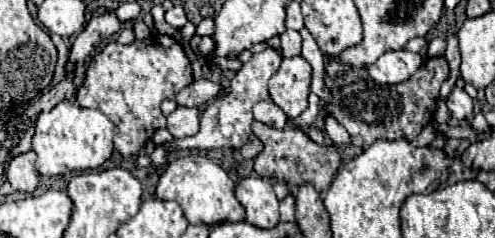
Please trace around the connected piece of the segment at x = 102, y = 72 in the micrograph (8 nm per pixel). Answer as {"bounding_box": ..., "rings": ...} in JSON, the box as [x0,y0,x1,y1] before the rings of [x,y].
{"bounding_box":[76,35,194,159],"rings":[[[156,35],[132,45],[110,41],[90,59],[84,83],[76,91],[78,105],[102,111],[116,125],[118,131],[114,137],[114,147],[124,159],[136,157],[144,149],[146,141],[150,141],[160,127],[166,127],[166,117],[160,111],[160,103],[164,99],[174,99],[180,89],[194,83],[192,65],[182,45],[170,35],[166,37],[168,43],[164,41],[164,47]]]}

